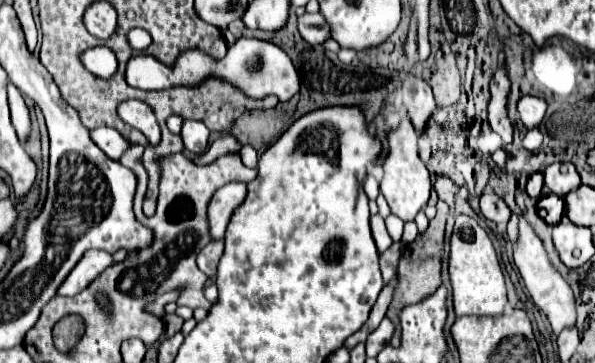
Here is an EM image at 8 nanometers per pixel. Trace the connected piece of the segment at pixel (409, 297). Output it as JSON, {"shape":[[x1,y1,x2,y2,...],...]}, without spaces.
{"shape":[[438,201,436,205,436,217,430,221,430,227,424,235,418,235,414,239,414,245,406,245,400,257,400,265,398,265,398,283,396,283,396,291,392,297,392,303,388,307,388,317,396,323,396,327,400,327,400,311,408,305,420,303,422,299,426,299,428,295,432,295,440,285,442,285,442,247,444,247,444,229,446,229,446,213,448,213,448,205,444,201]]}

